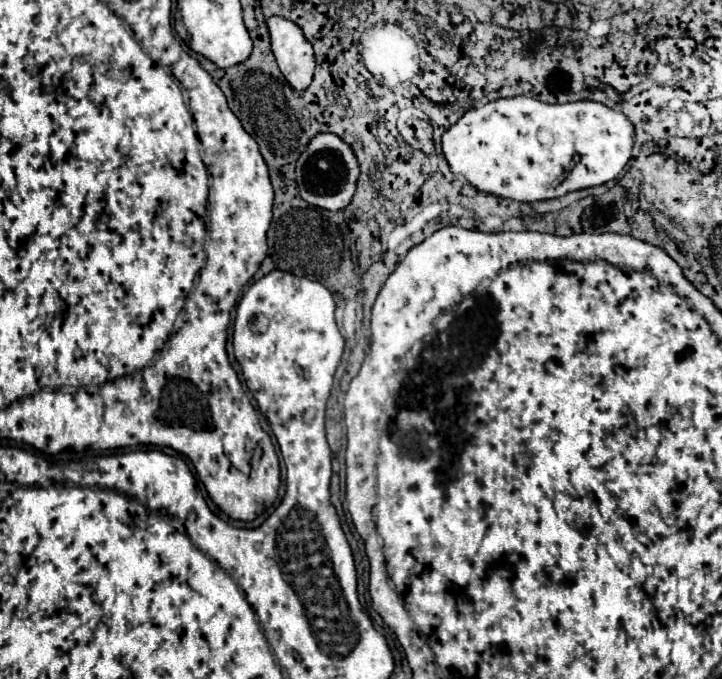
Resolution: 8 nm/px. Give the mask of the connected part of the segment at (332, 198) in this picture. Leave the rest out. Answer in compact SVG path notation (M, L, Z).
M320 133L314 139L310 139L308 147L304 149L304 155L296 161L296 183L300 189L300 197L320 209L328 211L342 211L348 207L356 193L356 183L360 177L360 163L350 149L348 143L344 143L338 135L332 133Z

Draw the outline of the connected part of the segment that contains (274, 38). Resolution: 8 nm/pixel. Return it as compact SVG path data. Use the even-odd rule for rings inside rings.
M278 15L268 17L268 31L272 53L280 71L286 73L293 89L304 91L312 82L316 67L312 43L304 37L300 25Z

